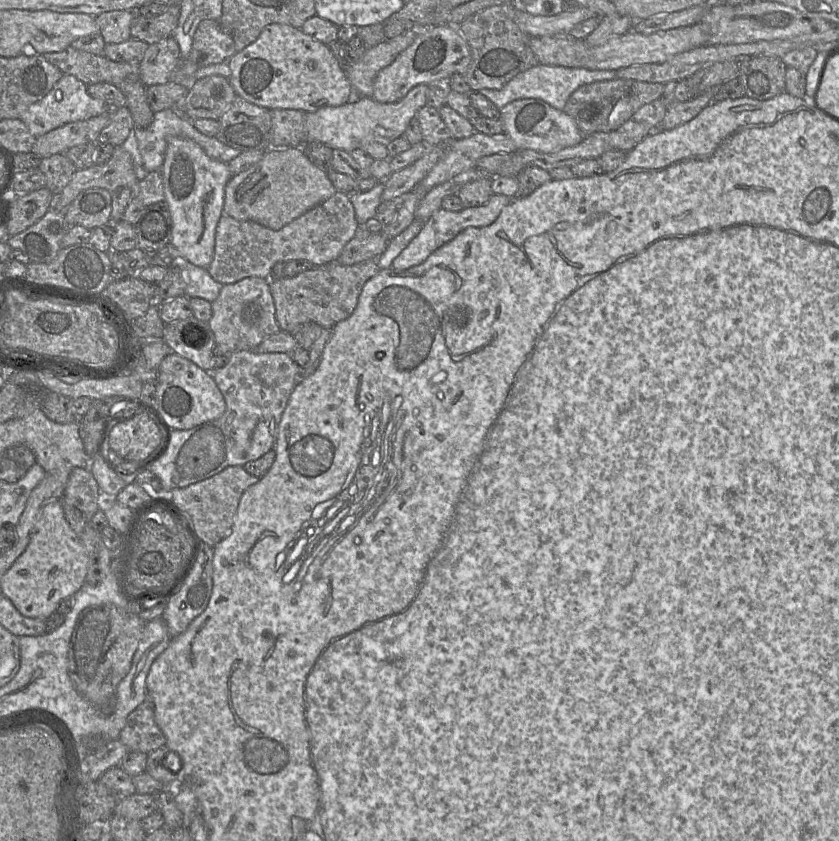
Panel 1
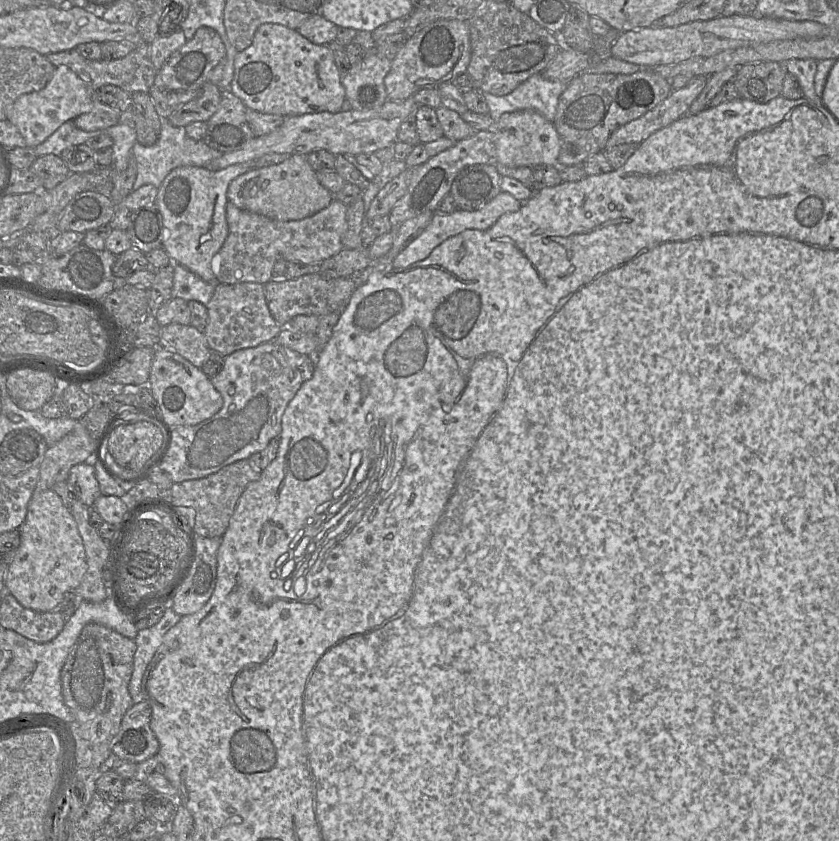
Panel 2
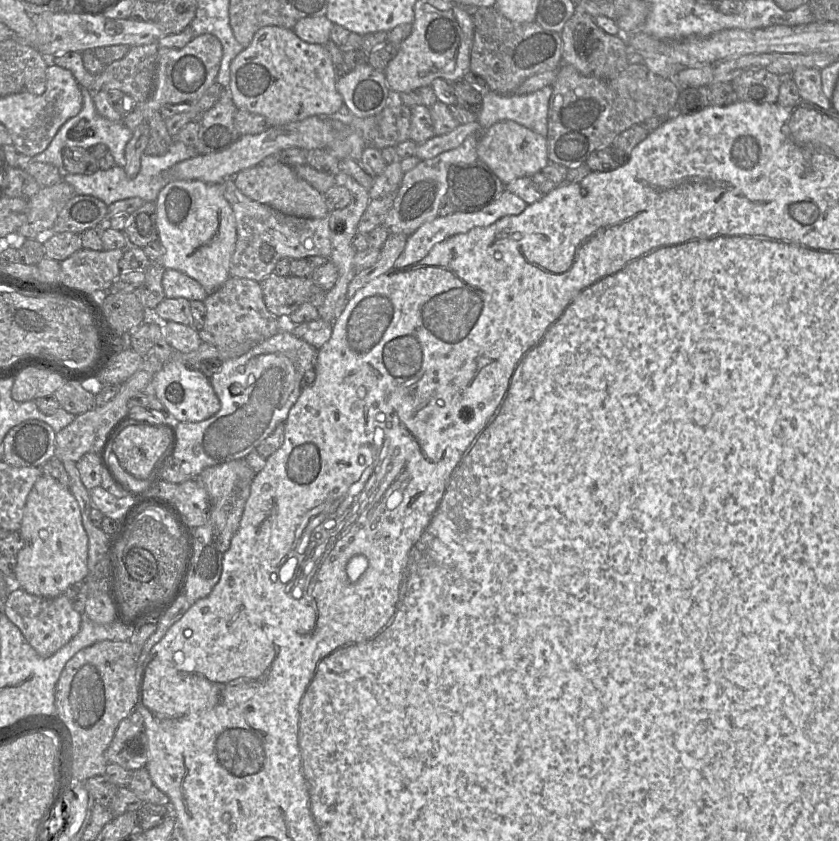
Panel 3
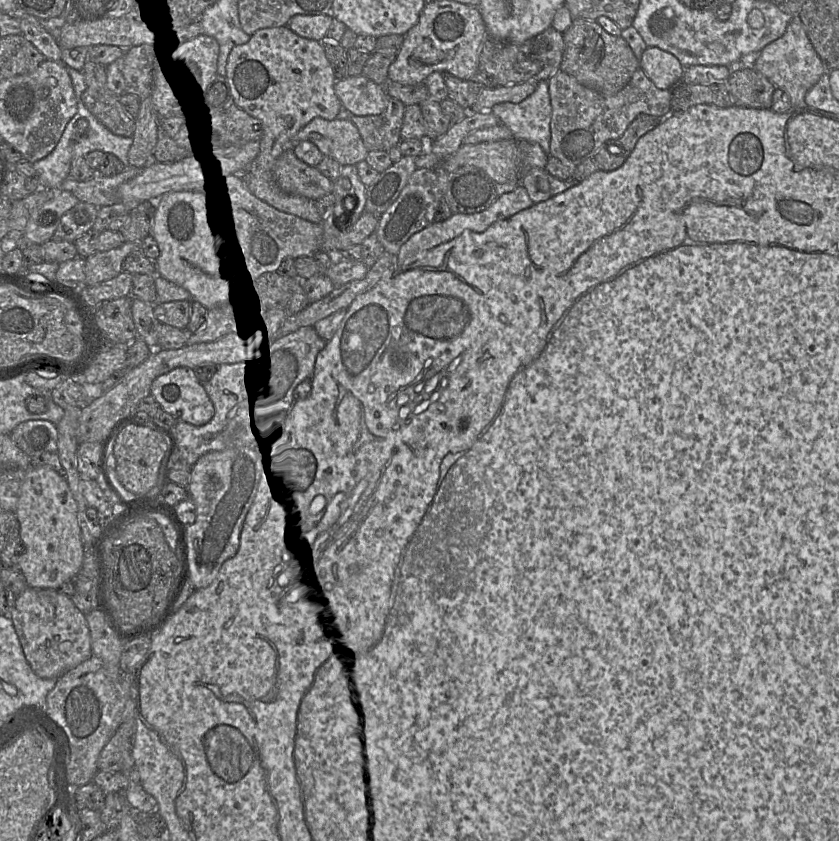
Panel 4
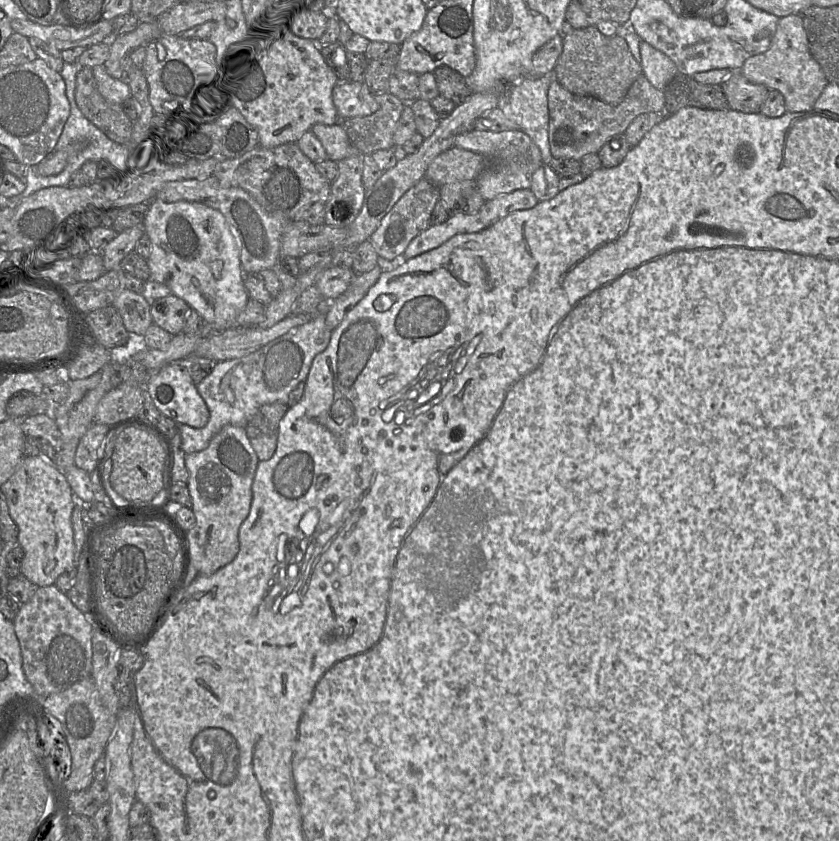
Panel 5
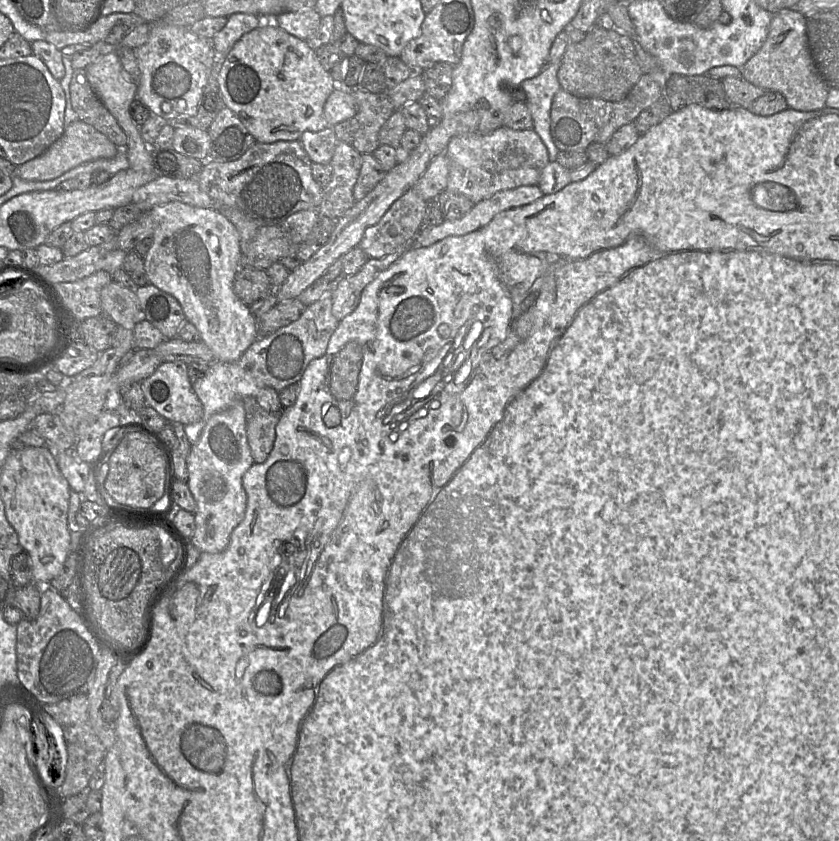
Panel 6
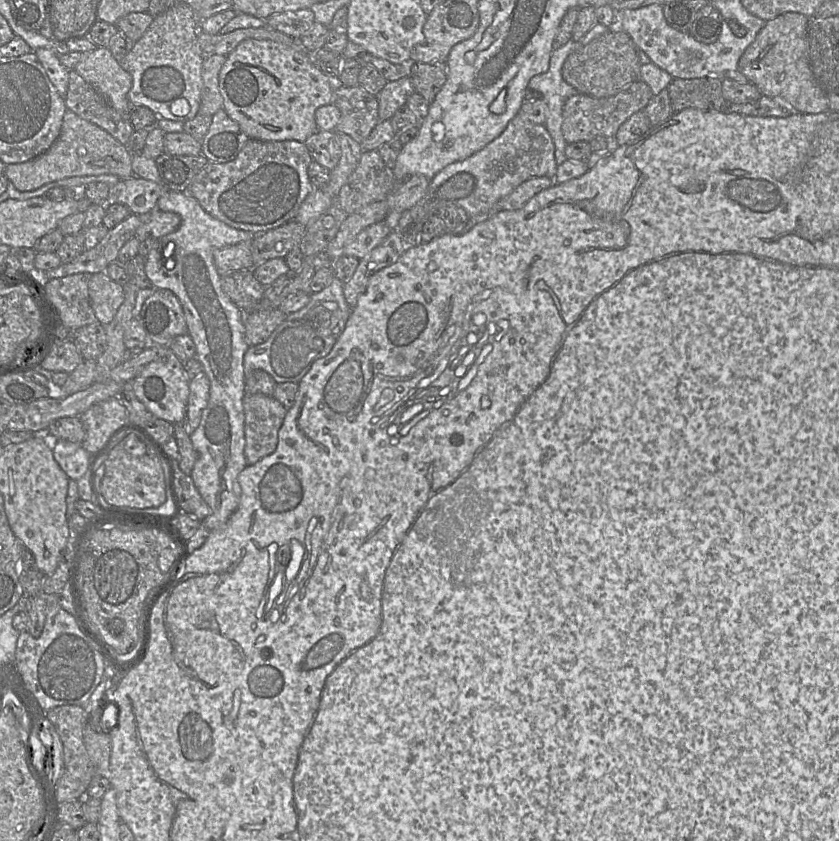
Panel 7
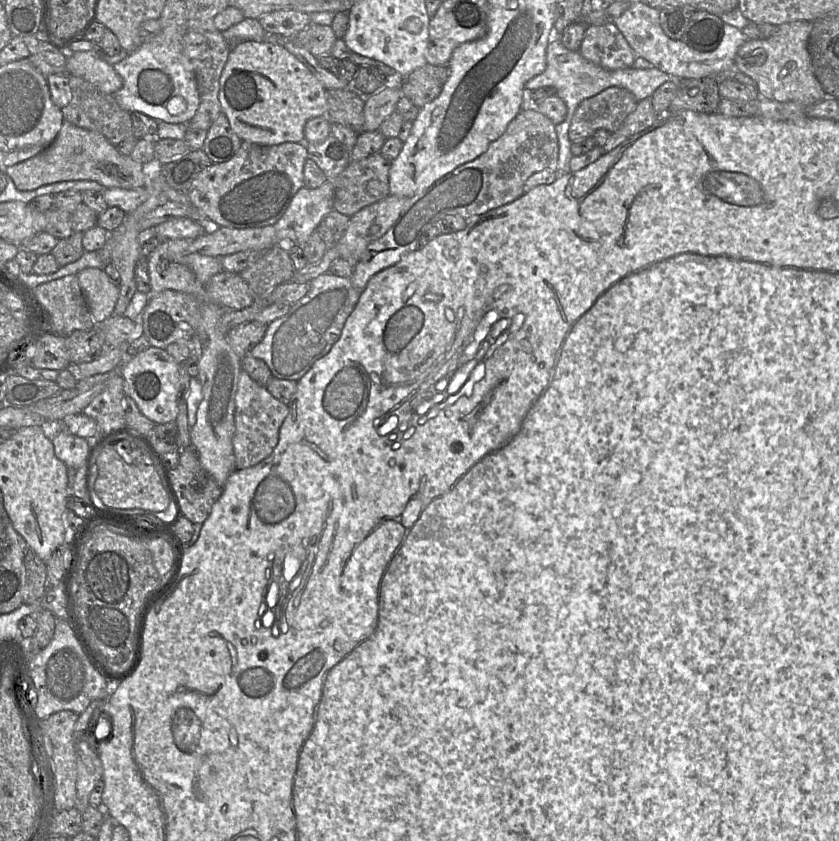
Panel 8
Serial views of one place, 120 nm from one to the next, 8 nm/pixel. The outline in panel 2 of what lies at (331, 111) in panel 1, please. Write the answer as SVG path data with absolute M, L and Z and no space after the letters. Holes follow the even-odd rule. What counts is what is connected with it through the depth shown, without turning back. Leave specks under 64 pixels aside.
M409 97L403 101L386 101L380 107L369 110L351 109L346 112L317 112L285 117L283 124L270 134L254 137L243 149L224 153L204 167L210 171L219 171L272 153L308 155L317 150L326 150L333 155L374 153L397 142L400 125L417 107L413 97Z

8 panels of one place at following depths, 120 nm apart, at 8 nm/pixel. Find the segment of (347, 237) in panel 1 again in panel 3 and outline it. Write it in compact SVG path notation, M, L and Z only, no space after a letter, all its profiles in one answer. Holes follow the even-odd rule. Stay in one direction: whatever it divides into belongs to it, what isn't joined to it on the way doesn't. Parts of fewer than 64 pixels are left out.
M233 178L226 179L221 185L223 195L234 212L237 229L236 247L229 267L230 277L261 282L273 273L282 258L296 260L319 256L329 259L332 252L329 214L321 219L288 216L246 197L236 187Z

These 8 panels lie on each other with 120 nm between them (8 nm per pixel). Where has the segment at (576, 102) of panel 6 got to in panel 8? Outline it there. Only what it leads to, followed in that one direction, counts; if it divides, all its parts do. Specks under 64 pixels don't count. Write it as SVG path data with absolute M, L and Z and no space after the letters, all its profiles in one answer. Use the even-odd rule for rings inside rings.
M611 86L582 100L569 126L569 139L575 142L593 136L599 129L618 130L638 101L627 89Z

